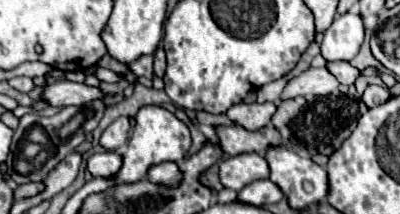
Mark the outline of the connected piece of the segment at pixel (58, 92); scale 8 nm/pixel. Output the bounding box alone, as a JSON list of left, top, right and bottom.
[43,80,105,106]

